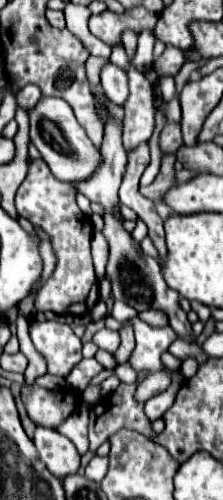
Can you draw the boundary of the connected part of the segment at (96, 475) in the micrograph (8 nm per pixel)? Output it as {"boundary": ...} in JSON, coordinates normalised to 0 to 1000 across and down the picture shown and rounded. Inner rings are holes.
{"boundary":[[[422,912],[422,916],[404,920],[404,928],[386,932],[386,952],[395,952],[404,960],[422,960],[422,964],[448,964],[448,960],[475,952],[475,944],[484,944],[484,916],[475,916],[475,912],[466,912],[466,916]]]}

